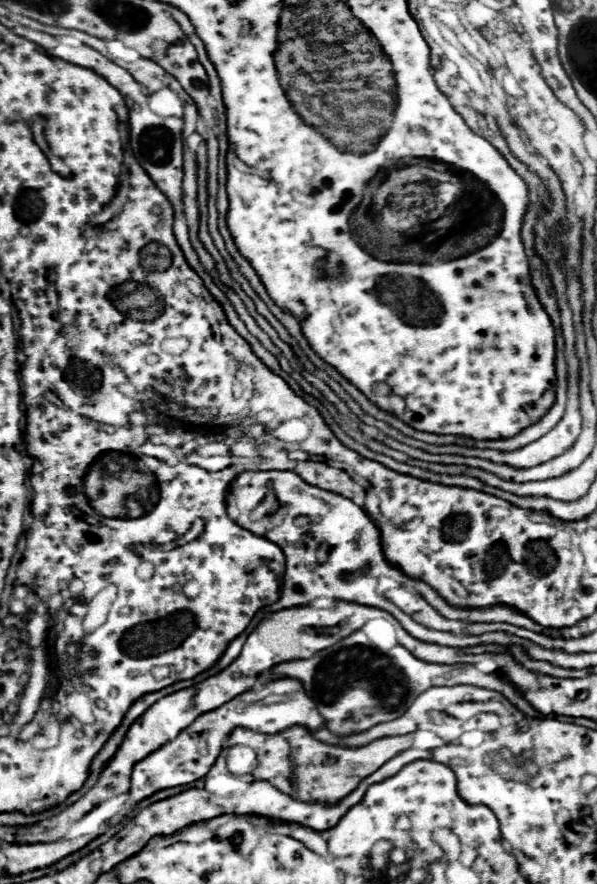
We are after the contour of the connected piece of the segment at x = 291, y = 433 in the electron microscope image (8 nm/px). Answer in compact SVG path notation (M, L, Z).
M292 419L288 423L284 424L284 426L276 428L272 434L280 440L288 438L288 441L300 442L308 437L309 432L303 421Z

